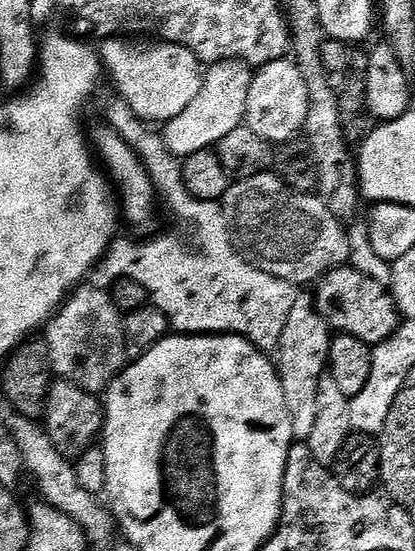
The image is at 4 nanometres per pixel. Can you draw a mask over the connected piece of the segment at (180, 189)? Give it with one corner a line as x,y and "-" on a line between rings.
99,88
93,96
92,105
105,117
103,120
140,156
156,187
157,198
163,204
168,204
169,211
178,220
184,221
190,229
190,243
193,247
186,245
185,241
176,235
160,235
148,241
128,241
118,237
113,240
107,254
89,275
89,286
109,292
118,279
137,281
138,285
146,289
149,302
165,313
169,326
177,334
240,335
260,350
270,351
270,348
277,348
286,325
286,317
290,315
291,306
300,294
297,286
275,278
245,261
244,256
232,243
223,206
220,203
198,201
190,194
182,177
182,161
166,149
163,136
140,120
130,109
129,103
117,94
115,88

